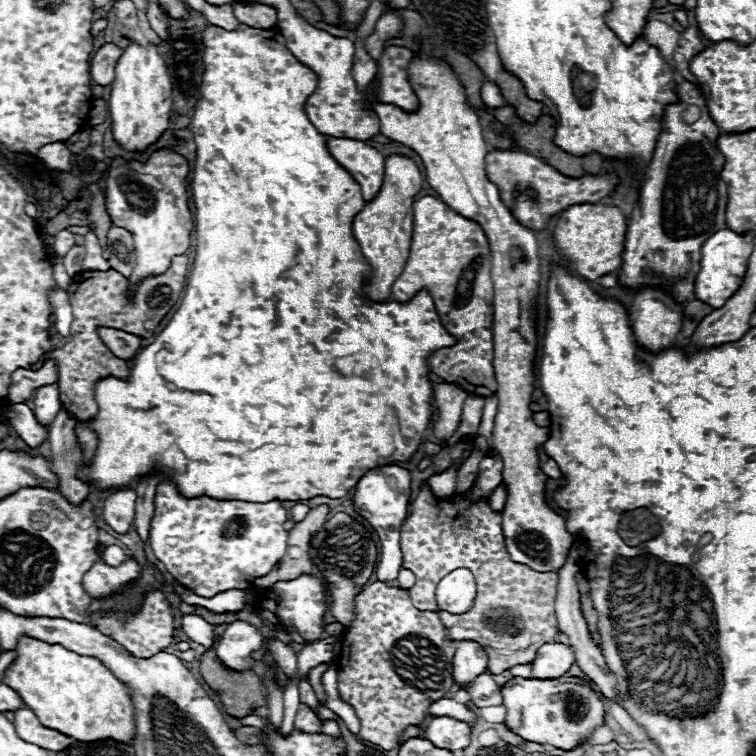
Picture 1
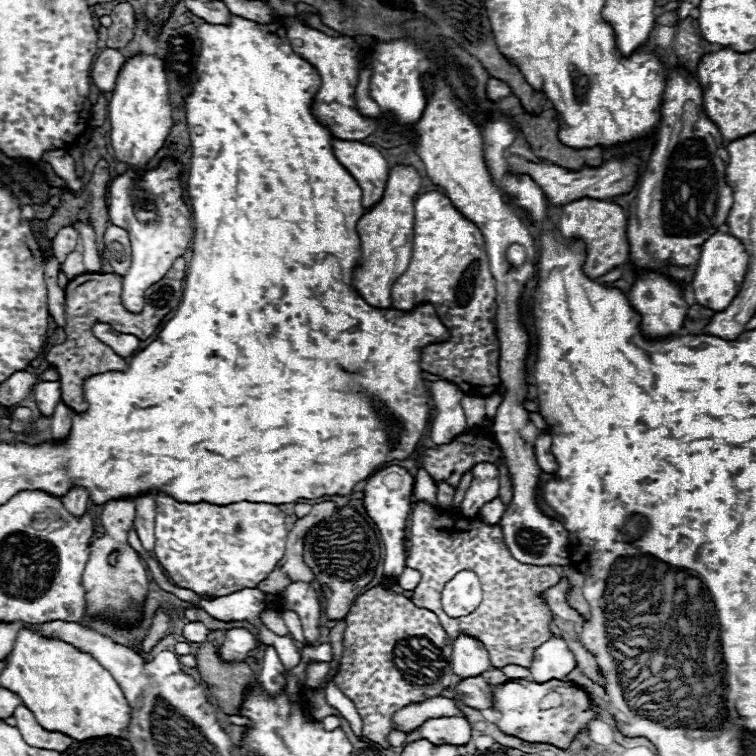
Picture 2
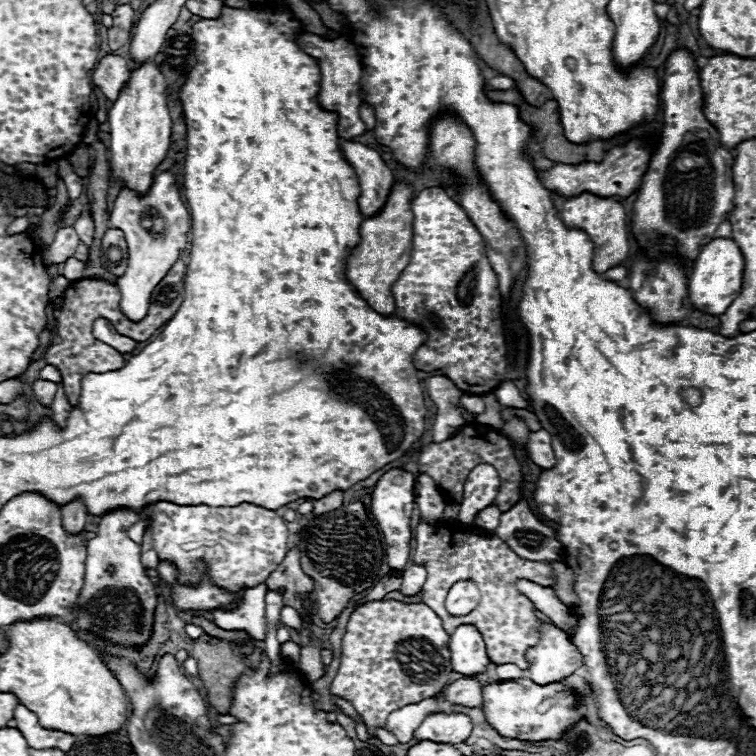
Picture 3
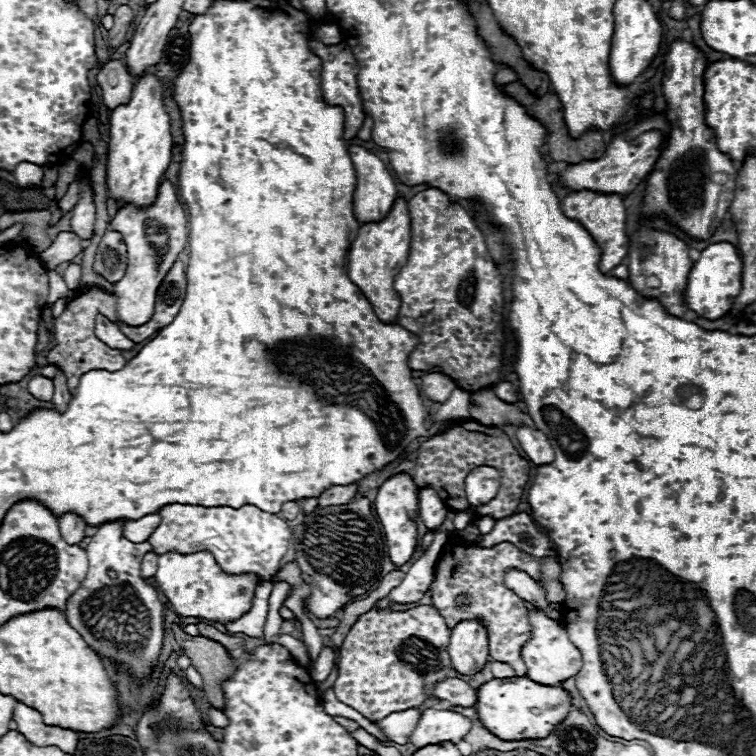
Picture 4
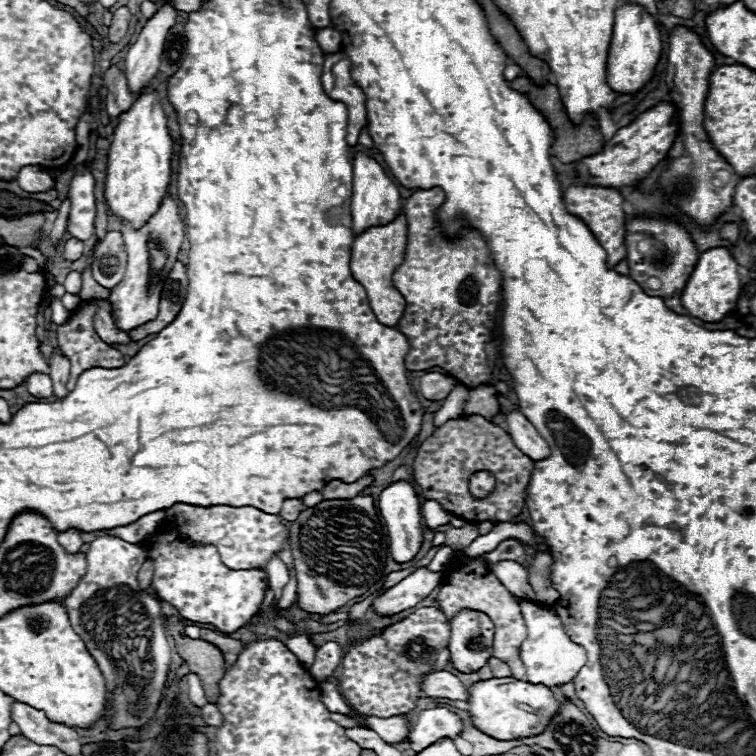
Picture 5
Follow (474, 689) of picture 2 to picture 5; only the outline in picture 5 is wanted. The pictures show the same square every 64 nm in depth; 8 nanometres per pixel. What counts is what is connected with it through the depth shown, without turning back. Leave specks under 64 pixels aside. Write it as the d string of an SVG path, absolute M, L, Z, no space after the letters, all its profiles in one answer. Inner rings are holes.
M432 672L420 680L420 688L424 696L430 698L448 698L448 700L468 700L466 686L450 672Z

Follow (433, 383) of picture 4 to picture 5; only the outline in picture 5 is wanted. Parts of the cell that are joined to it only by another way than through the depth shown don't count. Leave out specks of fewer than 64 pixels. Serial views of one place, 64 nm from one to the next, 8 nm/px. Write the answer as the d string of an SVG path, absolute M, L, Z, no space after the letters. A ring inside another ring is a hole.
M430 372L420 378L420 392L426 400L444 400L452 388L454 388L452 378L438 372Z

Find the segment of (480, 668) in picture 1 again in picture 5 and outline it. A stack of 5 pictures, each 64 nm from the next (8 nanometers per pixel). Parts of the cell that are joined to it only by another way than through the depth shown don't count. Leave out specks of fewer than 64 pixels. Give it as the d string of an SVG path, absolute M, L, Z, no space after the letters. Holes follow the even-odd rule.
M460 610L450 620L450 662L460 672L476 672L492 658L494 624L484 612Z

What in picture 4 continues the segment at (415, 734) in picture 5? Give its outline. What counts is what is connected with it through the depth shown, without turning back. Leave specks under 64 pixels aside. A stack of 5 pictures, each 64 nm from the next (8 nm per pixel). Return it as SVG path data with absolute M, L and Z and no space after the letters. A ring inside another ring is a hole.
M428 708L422 712L410 740L416 748L422 748L426 744L446 742L446 740L456 744L468 734L470 726L472 726L470 720L458 712Z

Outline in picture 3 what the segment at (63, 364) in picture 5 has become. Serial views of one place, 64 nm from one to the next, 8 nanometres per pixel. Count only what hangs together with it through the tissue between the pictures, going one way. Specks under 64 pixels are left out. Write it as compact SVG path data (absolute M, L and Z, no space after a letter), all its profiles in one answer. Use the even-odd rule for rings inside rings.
M56 382L58 384L58 392L56 392L56 396L54 396L54 400L52 400L52 416L54 416L54 420L56 420L56 424L58 426L64 426L64 422L66 422L66 418L68 418L68 412L70 412L70 402L68 402L68 398L66 398L66 394L64 394L64 388L62 388L62 382Z

